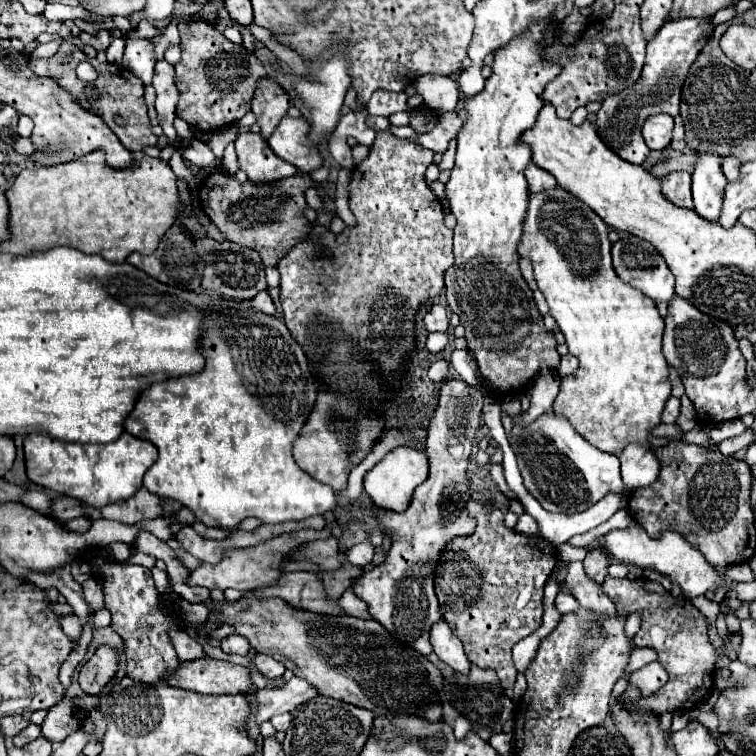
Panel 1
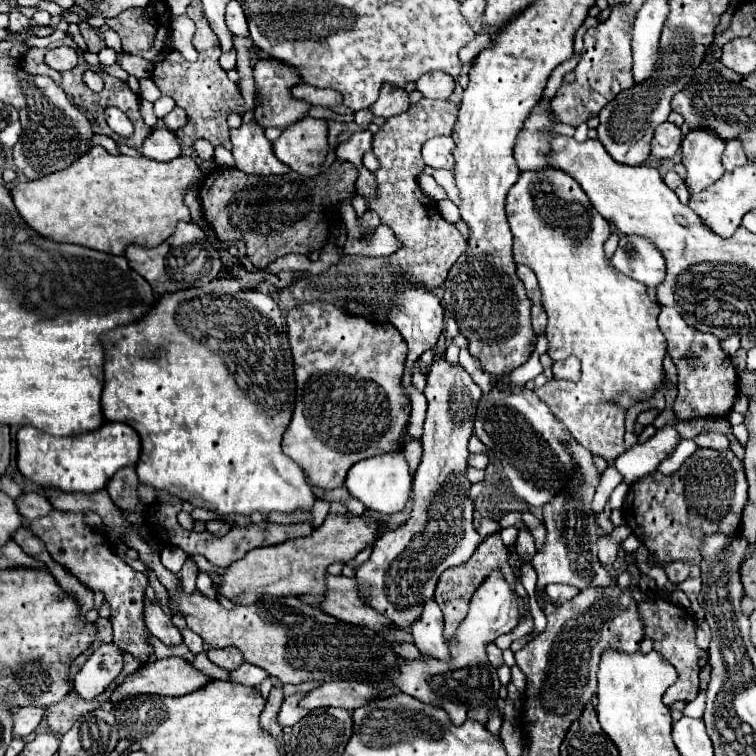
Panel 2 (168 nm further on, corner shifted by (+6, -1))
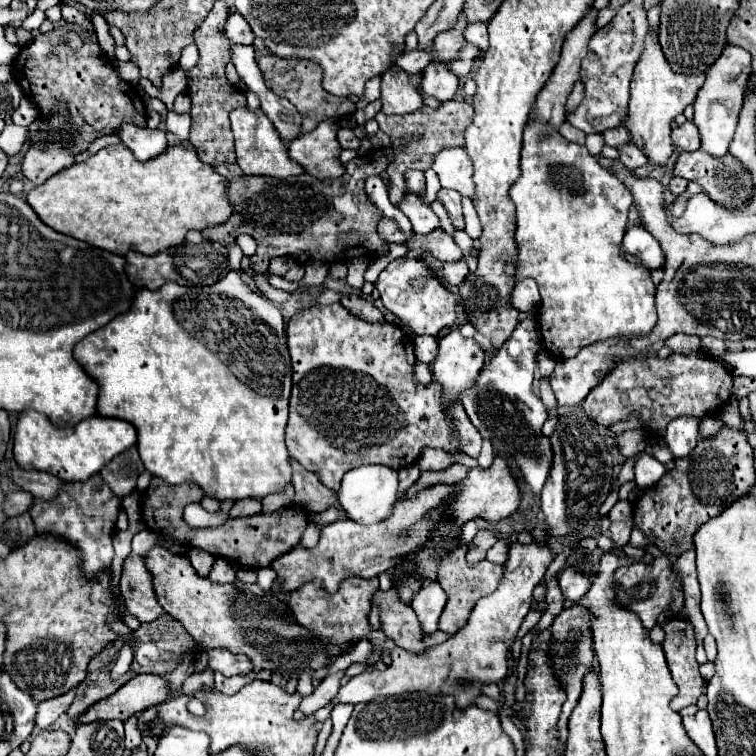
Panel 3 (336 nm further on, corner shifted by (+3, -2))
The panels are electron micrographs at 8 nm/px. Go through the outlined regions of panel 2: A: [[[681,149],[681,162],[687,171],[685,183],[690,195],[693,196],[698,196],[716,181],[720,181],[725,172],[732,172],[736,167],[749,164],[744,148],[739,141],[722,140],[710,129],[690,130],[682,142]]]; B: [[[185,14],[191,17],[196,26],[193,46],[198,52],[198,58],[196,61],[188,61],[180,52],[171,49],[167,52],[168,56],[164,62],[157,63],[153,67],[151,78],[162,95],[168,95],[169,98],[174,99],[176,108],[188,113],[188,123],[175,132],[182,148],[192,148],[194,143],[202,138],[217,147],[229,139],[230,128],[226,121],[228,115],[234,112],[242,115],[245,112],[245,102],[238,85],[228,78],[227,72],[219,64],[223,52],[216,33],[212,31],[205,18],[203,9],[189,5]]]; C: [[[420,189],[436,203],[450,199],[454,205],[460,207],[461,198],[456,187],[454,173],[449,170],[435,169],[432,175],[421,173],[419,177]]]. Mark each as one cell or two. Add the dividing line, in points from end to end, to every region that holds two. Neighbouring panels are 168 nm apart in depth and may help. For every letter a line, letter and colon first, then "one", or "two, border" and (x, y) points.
A: two, border (727, 141), (721, 154), (721, 164), (726, 171)
B: one
C: two, border (431, 176), (443, 187), (448, 198)

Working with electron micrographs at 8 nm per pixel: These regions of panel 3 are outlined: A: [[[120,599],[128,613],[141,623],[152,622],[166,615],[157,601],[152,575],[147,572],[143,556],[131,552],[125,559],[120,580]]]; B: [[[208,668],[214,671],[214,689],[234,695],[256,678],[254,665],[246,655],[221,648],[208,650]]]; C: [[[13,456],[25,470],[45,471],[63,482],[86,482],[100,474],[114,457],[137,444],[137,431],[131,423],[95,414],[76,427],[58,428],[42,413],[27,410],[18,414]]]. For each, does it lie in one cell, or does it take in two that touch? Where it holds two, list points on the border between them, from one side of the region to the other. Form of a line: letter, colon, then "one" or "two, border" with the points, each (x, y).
A: one
B: two, border (254, 670), (251, 669), (244, 674), (232, 676), (227, 676), (217, 671), (214, 672)
C: one

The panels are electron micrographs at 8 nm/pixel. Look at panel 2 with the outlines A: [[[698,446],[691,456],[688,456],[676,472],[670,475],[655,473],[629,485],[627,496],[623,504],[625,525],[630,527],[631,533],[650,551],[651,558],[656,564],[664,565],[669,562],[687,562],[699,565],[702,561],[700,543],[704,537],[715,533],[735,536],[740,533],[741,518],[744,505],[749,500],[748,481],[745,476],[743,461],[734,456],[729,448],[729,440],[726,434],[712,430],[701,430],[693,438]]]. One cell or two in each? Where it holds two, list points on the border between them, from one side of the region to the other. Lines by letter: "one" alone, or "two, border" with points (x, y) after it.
A: two, border (698, 447), (713, 449), (728, 448)

